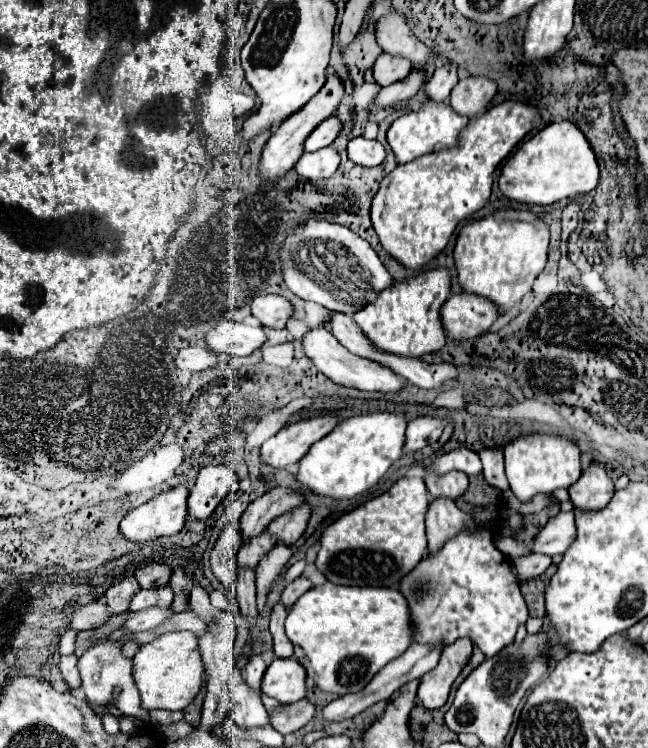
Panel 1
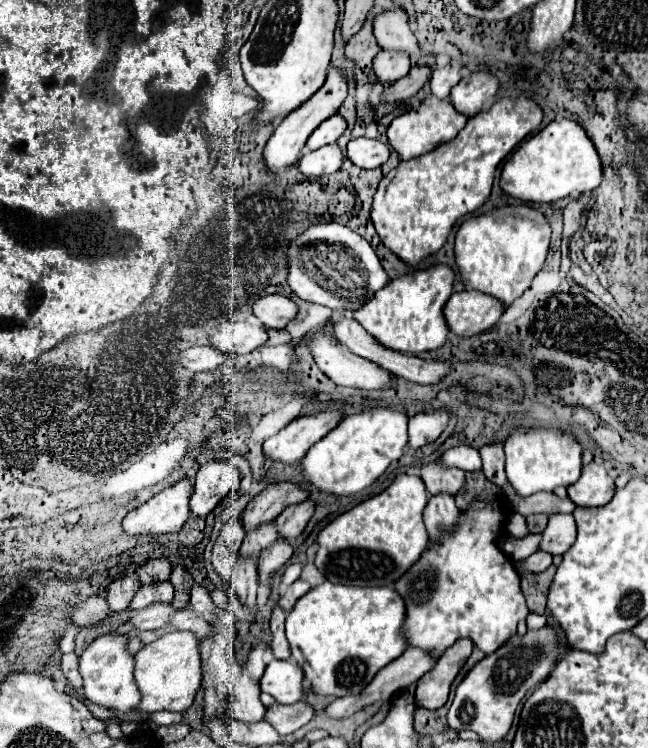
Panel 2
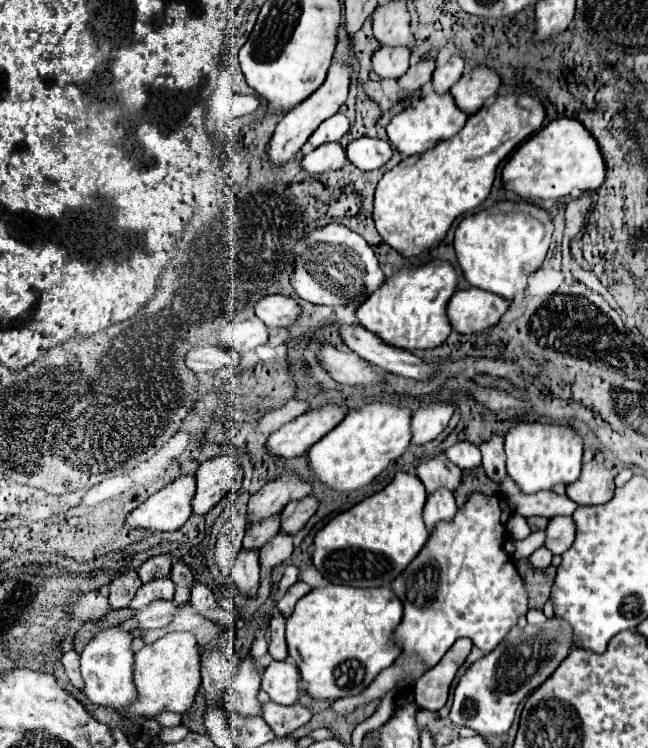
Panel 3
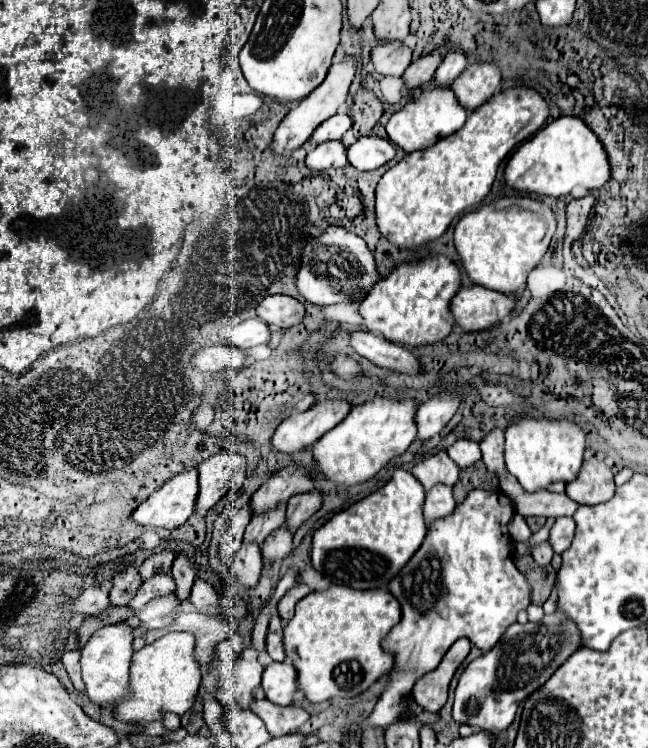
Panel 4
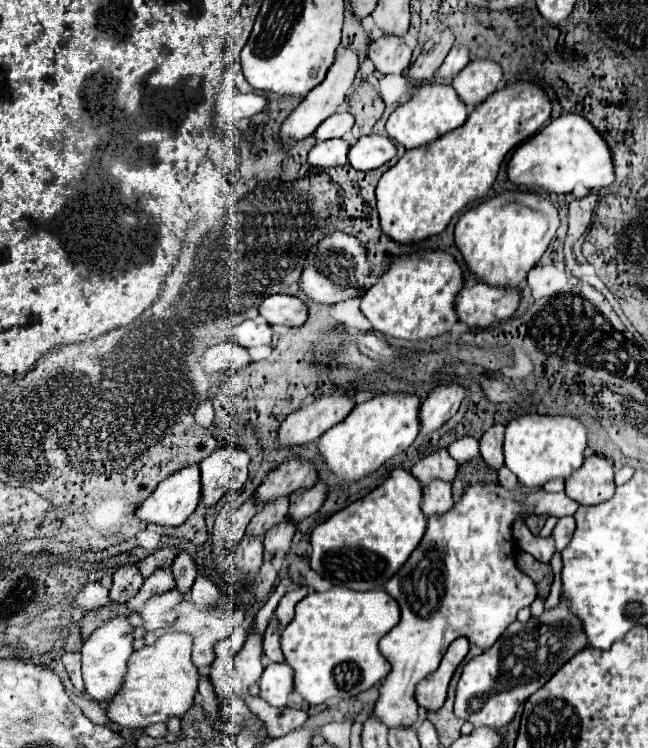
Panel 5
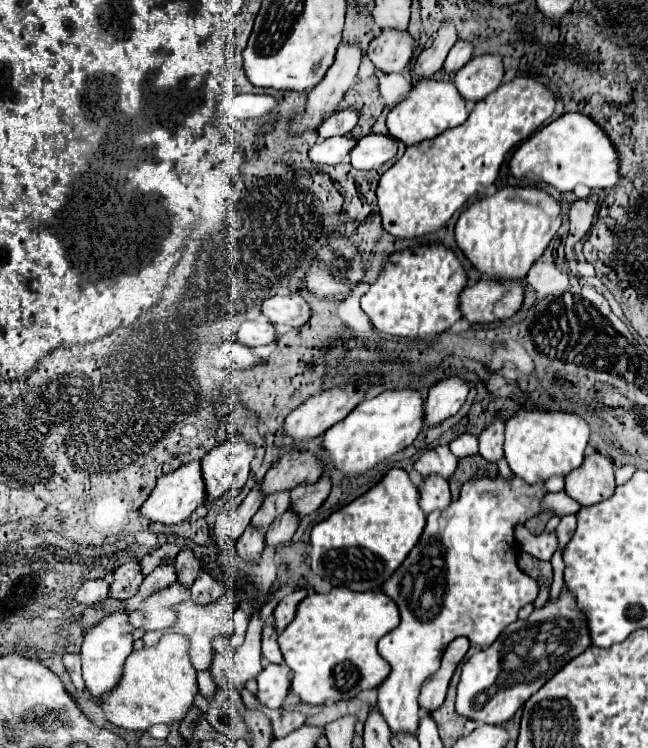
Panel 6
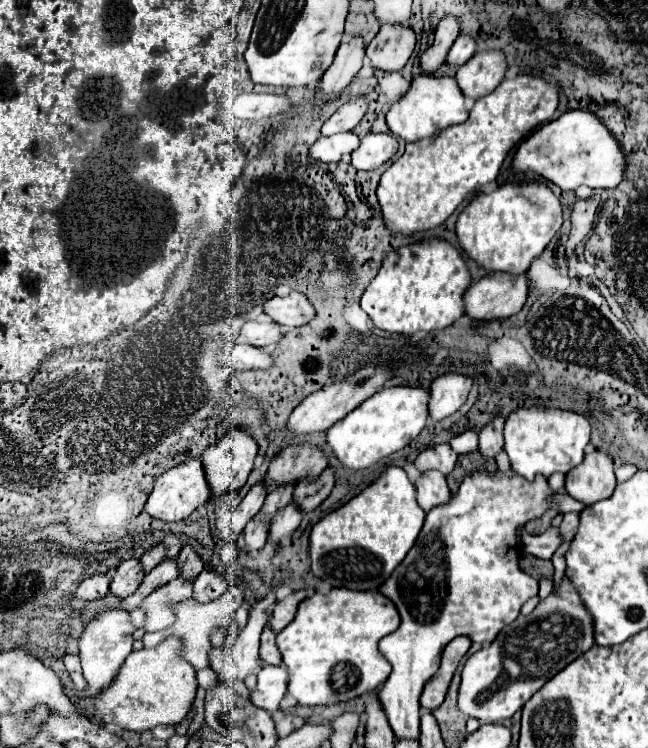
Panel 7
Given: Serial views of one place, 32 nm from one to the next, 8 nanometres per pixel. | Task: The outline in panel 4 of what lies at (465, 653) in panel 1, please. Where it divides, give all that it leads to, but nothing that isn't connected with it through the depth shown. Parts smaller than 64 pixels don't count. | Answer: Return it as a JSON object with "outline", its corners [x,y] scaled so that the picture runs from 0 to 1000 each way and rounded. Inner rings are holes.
{"outline":[[[710,853],[704,856],[694,869],[685,874],[682,885],[676,888],[673,896],[654,901],[636,922],[636,930],[642,936],[645,944],[651,944],[660,952],[676,952],[691,933],[691,917],[694,909],[701,904],[701,898],[707,896],[707,890],[716,885],[716,880],[725,872],[725,856],[722,853]]]}

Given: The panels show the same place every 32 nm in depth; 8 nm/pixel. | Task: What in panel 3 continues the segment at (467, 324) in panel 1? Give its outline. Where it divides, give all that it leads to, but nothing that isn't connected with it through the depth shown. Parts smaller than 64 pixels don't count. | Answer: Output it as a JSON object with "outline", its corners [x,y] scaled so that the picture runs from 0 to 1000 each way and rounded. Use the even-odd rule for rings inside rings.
{"outline":[[[722,385],[704,390],[691,404],[691,428],[707,447],[741,447],[759,439],[784,414],[784,404],[756,390],[741,390],[738,385]]]}

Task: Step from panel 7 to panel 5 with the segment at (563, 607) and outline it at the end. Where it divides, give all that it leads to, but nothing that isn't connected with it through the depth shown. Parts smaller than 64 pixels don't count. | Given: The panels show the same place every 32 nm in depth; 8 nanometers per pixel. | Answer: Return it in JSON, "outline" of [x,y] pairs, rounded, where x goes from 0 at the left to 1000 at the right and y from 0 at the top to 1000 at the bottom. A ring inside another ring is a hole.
{"outline":[[[861,807],[855,816],[840,818],[833,826],[818,826],[809,834],[787,834],[759,866],[716,890],[704,920],[704,960],[775,976],[790,965],[802,936],[821,930],[898,866],[904,866],[901,845],[895,845],[895,834],[889,834],[889,826],[870,813],[870,807]]]}

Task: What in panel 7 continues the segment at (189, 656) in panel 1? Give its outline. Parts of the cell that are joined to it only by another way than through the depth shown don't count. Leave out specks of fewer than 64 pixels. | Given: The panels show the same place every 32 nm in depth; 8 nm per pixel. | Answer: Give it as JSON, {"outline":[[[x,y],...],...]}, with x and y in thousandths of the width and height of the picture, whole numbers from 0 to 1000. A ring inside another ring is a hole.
{"outline":[[[259,850],[241,866],[219,866],[213,872],[204,872],[188,888],[185,904],[179,904],[179,914],[173,914],[173,920],[164,920],[164,925],[154,930],[139,930],[130,936],[108,928],[108,933],[123,955],[151,955],[160,965],[182,968],[191,976],[222,979],[244,968],[278,968],[296,947],[306,922],[302,896],[281,877],[281,869],[281,856]]]}

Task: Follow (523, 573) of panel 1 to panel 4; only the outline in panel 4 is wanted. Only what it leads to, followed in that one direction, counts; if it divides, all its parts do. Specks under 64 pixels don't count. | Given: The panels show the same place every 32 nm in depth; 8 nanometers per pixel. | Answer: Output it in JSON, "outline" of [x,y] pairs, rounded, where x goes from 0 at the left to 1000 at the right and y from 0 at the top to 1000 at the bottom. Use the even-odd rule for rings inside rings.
{"outline":[[[836,725],[836,727],[824,730],[818,741],[821,741],[821,746],[824,746],[824,751],[827,751],[830,757],[846,757],[855,738],[846,733],[846,725]]]}

